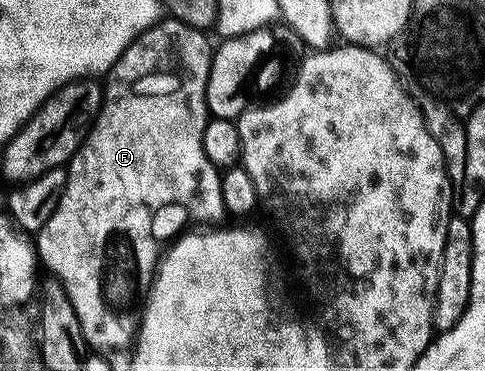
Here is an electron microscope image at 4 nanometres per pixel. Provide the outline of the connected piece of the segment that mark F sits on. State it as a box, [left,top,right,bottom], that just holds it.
[35,19,227,350]

